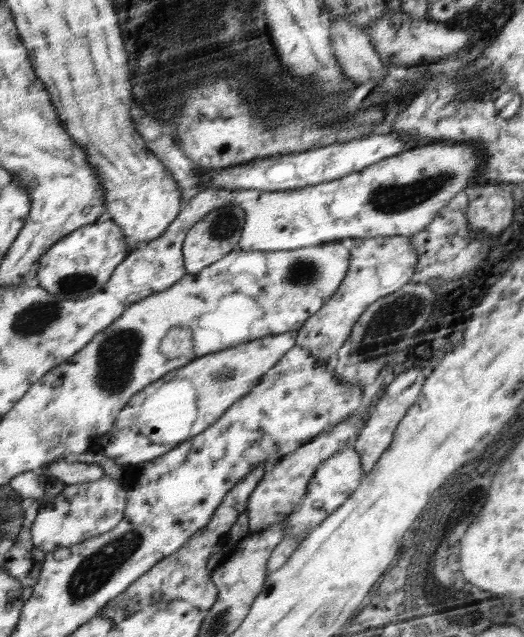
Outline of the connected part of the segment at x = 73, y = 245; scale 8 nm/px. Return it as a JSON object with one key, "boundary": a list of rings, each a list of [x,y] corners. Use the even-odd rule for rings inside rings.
{"boundary":[[[109,219],[102,223],[91,223],[63,237],[43,257],[36,283],[53,294],[75,301],[101,292],[111,280],[115,269],[126,259],[127,245],[123,239],[123,230],[117,222]]]}

